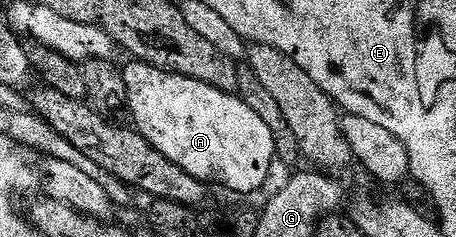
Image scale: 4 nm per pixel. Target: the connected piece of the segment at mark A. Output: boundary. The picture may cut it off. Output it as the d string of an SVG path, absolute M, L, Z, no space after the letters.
M129 61L123 67L129 106L128 114L133 114L132 126L146 139L167 161L175 161L179 169L191 173L199 182L206 185L214 183L217 187L226 187L229 191L238 191L241 195L249 195L257 191L269 179L269 170L275 164L275 137L271 137L271 129L251 109L247 109L244 101L236 94L220 91L211 85L203 85L203 81L188 79L149 63Z

